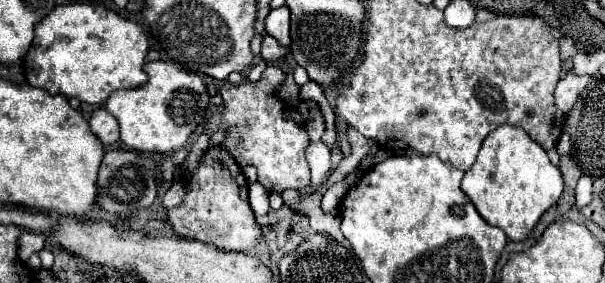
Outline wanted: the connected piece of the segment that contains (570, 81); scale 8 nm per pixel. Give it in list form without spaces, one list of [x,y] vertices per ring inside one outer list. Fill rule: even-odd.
[[[568,73],[564,79],[558,81],[558,87],[556,87],[556,93],[554,93],[554,103],[564,115],[572,109],[574,101],[582,93],[580,83],[588,83],[588,77],[578,77],[574,73]]]

